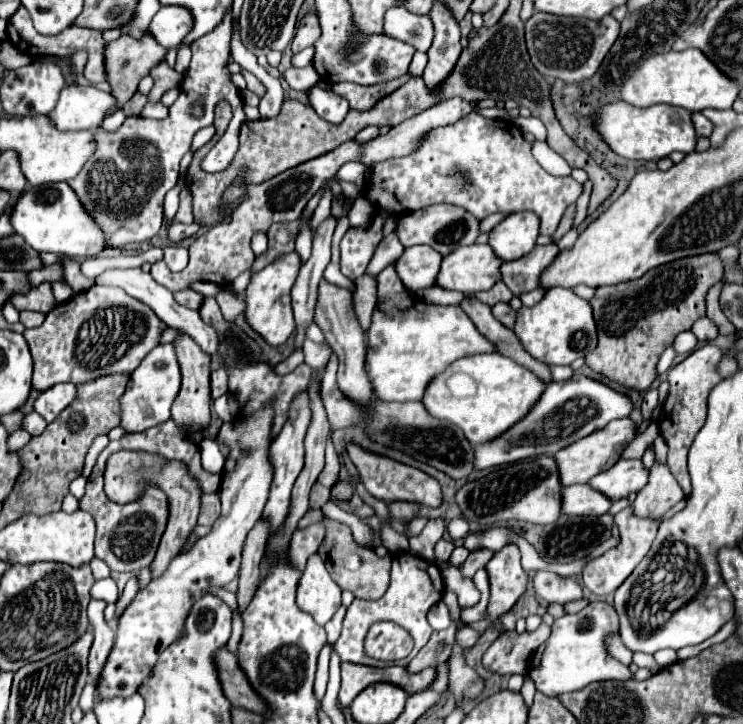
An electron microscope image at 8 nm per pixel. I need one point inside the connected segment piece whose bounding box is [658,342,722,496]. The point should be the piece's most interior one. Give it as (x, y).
(683, 414)

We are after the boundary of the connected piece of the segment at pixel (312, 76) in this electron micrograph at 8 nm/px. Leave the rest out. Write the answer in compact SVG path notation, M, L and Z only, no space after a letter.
M306 66L306 68L290 68L284 72L286 82L294 88L294 90L308 90L310 86L314 86L320 78L318 72L314 70L314 66Z

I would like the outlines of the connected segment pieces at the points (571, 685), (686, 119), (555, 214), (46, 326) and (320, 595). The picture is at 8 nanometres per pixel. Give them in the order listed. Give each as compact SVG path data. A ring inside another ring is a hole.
M590 602L578 614L566 614L554 620L550 638L534 654L530 676L536 688L546 696L558 696L564 692L580 690L598 680L628 680L632 672L608 654L605 639L619 632L619 618L614 606L606 602Z
M614 102L596 112L596 128L606 144L620 156L630 160L660 160L672 152L692 152L696 148L696 130L692 114L676 106L648 106L646 110L630 106L628 102Z
M468 114L464 118L460 118L456 124L452 126L444 126L438 130L432 130L426 140L422 142L422 146L412 152L410 156L404 158L390 158L384 162L378 162L370 168L370 178L368 184L364 188L366 198L376 206L376 214L374 218L358 228L350 228L342 242L340 242L340 270L344 276L348 276L350 280L360 278L366 272L366 266L378 246L378 242L382 240L382 222L384 218L392 212L392 214L406 214L408 210L420 210L432 204L456 204L466 208L468 212L472 212L476 218L486 218L494 212L520 212L520 210L532 210L540 216L540 234L552 236L560 224L560 218L564 214L564 210L574 204L580 194L582 194L582 184L576 182L572 176L552 176L548 174L532 156L530 152L530 144L522 138L520 128L514 122L508 120L488 120L482 118L480 114Z
M94 284L74 294L70 302L62 302L50 310L42 326L24 330L34 358L32 388L48 390L60 382L86 384L110 374L130 374L142 358L160 344L164 330L166 324L144 302L130 298L120 288Z
M318 554L308 558L306 570L298 582L296 604L320 626L324 626L342 604L342 590L330 578L324 560Z

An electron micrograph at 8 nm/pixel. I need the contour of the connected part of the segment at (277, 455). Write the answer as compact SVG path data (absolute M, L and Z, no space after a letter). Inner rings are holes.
M306 388L294 396L294 402L290 404L288 420L286 420L282 432L274 438L274 444L270 448L270 460L274 464L274 480L272 480L272 488L270 488L270 498L262 512L262 518L266 518L270 522L270 532L274 532L288 514L290 490L304 466L304 438L306 438L308 428L310 428L310 396L308 396L308 388Z

